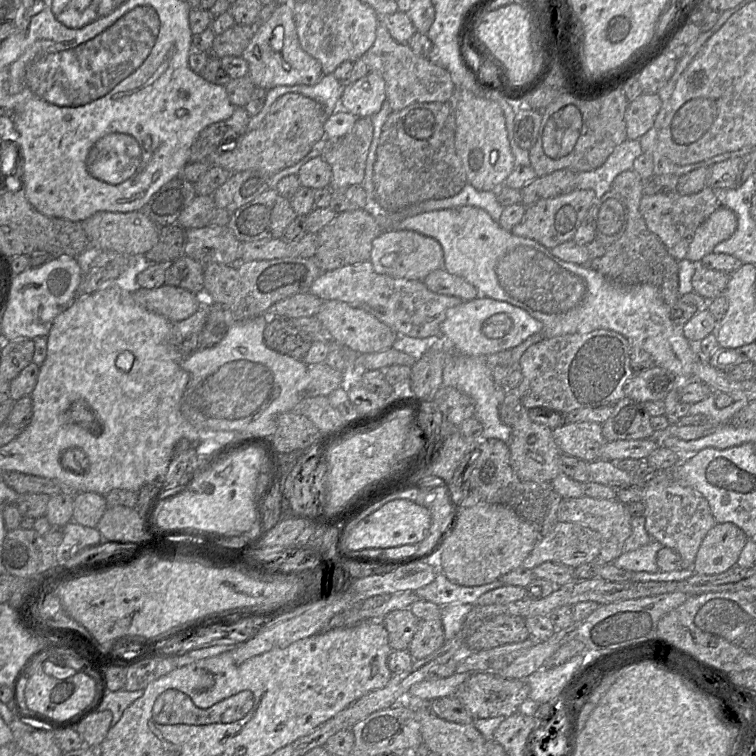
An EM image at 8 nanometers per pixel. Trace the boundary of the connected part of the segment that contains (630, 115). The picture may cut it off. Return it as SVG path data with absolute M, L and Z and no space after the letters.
M642 93L629 102L624 114L627 138L639 139L653 125L662 107L662 100L657 93Z

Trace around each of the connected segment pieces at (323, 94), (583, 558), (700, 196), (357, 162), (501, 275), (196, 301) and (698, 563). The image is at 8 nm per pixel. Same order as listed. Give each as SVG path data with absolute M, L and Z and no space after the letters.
M327 74L315 85L285 85L267 90L266 101L261 111L252 116L247 131L256 129L269 113L274 102L288 93L298 93L319 102L326 115L330 116L340 108L340 98L344 84L333 74Z
M558 522L523 561L522 567L532 570L544 562L576 568L595 563L601 550L601 540L592 529L574 522Z
M704 187L701 191L681 195L675 192L644 194L640 200L640 212L648 229L665 245L669 254L677 261L687 256L689 245L697 228L719 207L713 188Z
M357 118L353 128L345 135L325 138L321 157L332 170L330 189L362 185L372 139L371 118Z
M462 206L458 208L449 208L442 210L434 210L417 214L415 216L407 217L400 221L393 230L411 230L421 233L425 236L434 238L442 247L444 261L443 268L454 275L457 275L473 286L477 288L480 295L485 295L489 298L504 301L514 306L520 307L527 311L533 318L539 320L542 323L542 337L543 339L549 339L557 336L572 335L572 334L586 334L594 330L607 329L618 332L626 337L631 345L639 346L649 352L657 366L671 371L675 374L679 380L691 380L694 379L694 365L698 362L700 356L697 350L697 344L690 342L681 332L681 328L677 327L671 320L671 308L666 304L659 289L649 284L636 284L636 285L624 285L616 283L607 278L602 273L596 271L588 264L575 264L572 262L563 261L554 256L551 250L547 249L540 243L525 237L519 237L514 235L511 231L503 229L500 224L493 220L493 218L483 209L473 206Z
M164 284L154 289L136 288L132 298L142 308L172 323L182 321L200 308L200 297L186 289Z
M716 523L702 540L692 571L704 575L727 571L737 564L748 539L744 531L735 524Z

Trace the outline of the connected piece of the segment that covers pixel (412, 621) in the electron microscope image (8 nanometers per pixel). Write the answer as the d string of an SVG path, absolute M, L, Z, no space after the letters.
M410 609L395 610L387 614L382 623L388 632L389 645L392 650L408 650L419 620Z

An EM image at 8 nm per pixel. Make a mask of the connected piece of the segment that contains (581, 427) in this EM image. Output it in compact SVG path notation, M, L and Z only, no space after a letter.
M596 422L563 423L553 429L553 437L562 454L586 462L599 459L599 451L607 443L602 424Z

